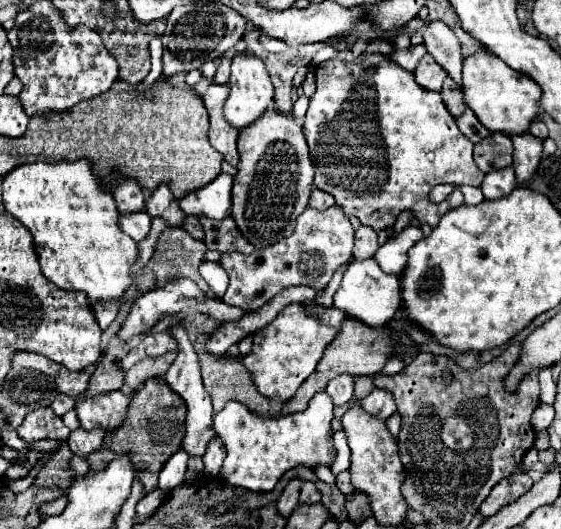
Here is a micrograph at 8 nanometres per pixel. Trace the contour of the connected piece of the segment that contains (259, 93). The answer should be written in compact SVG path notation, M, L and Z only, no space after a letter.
M241 54L241 56L233 58L229 88L231 88L231 92L229 92L229 98L225 100L223 118L237 130L243 130L245 126L253 124L269 108L269 104L273 100L273 84L269 80L265 64L259 58L255 58L253 54Z

